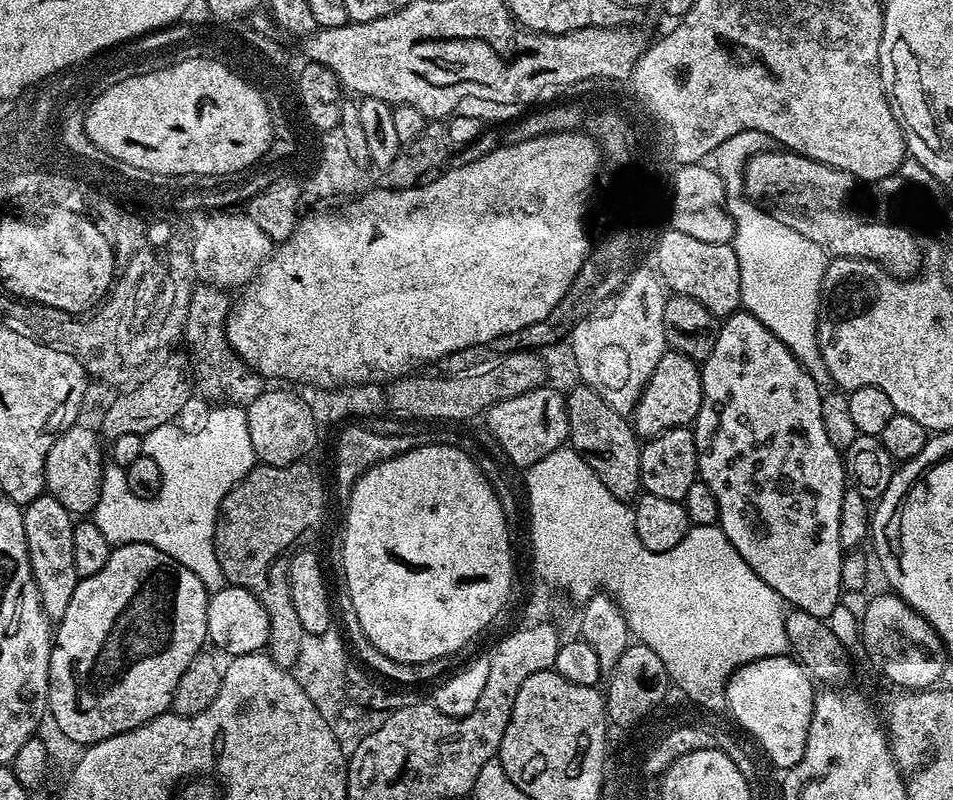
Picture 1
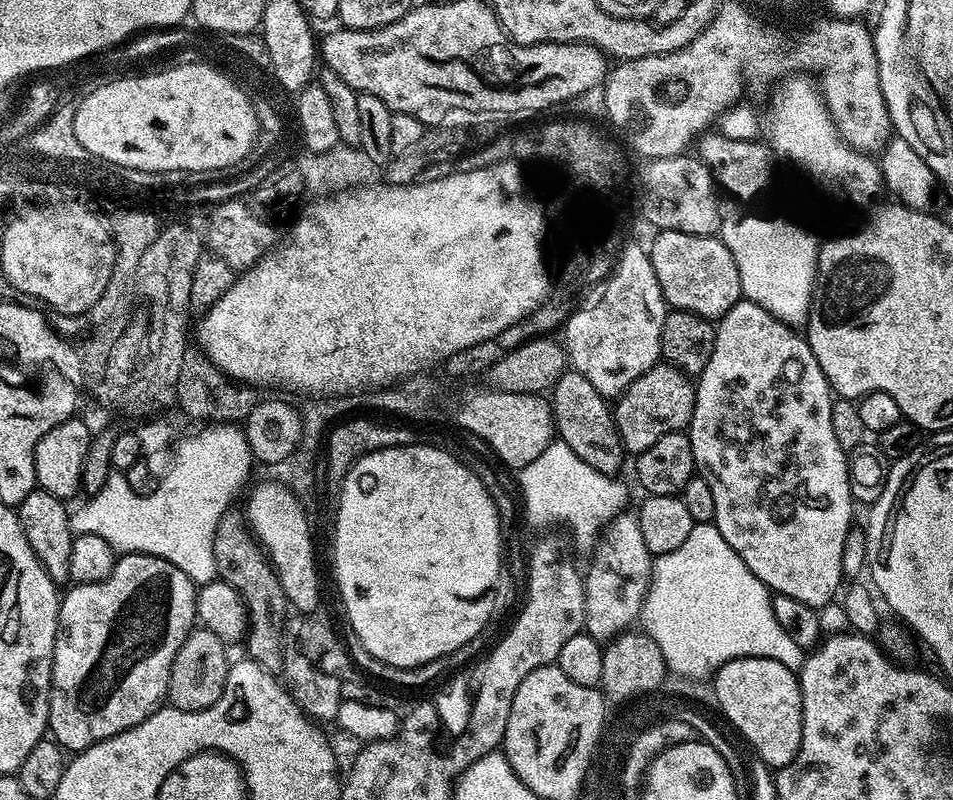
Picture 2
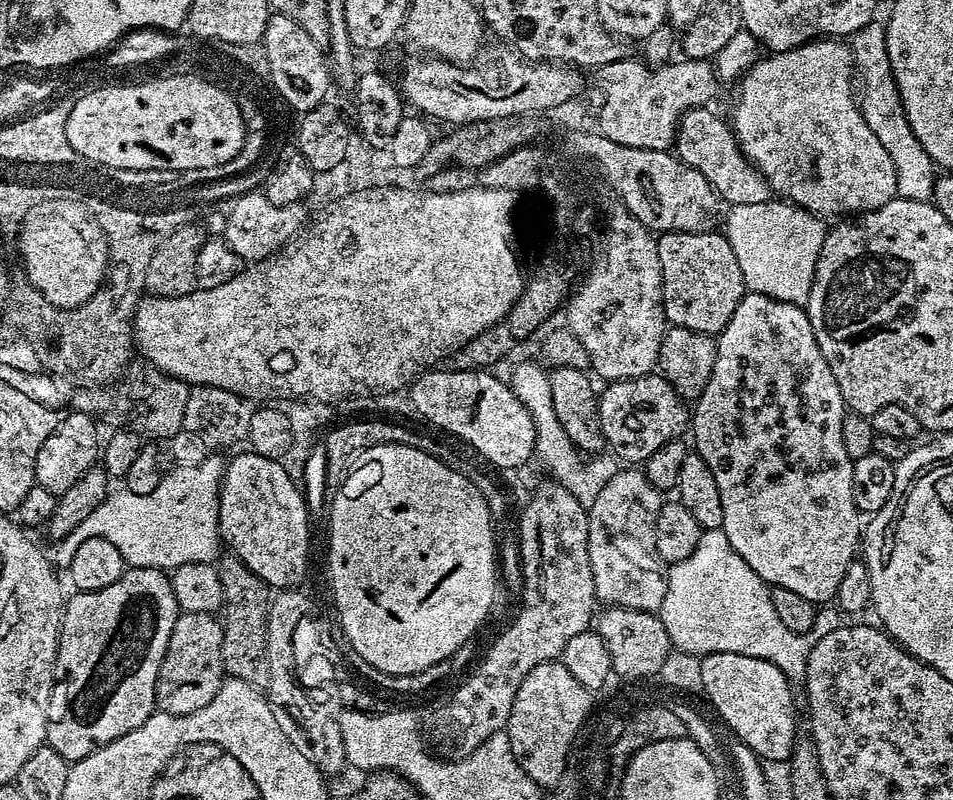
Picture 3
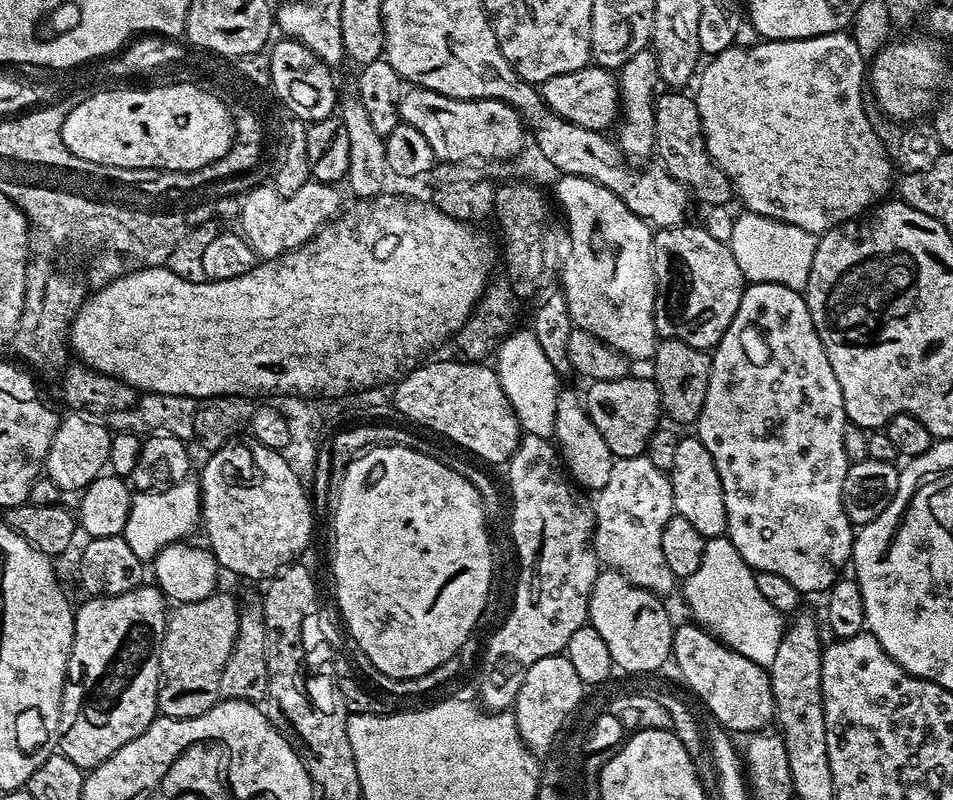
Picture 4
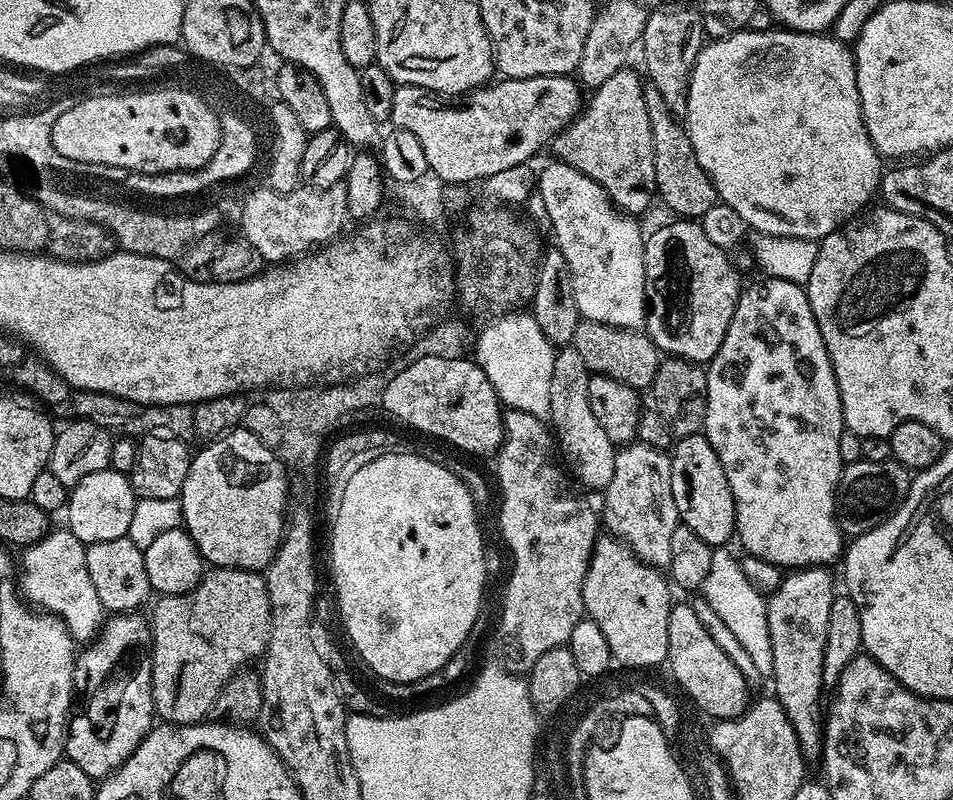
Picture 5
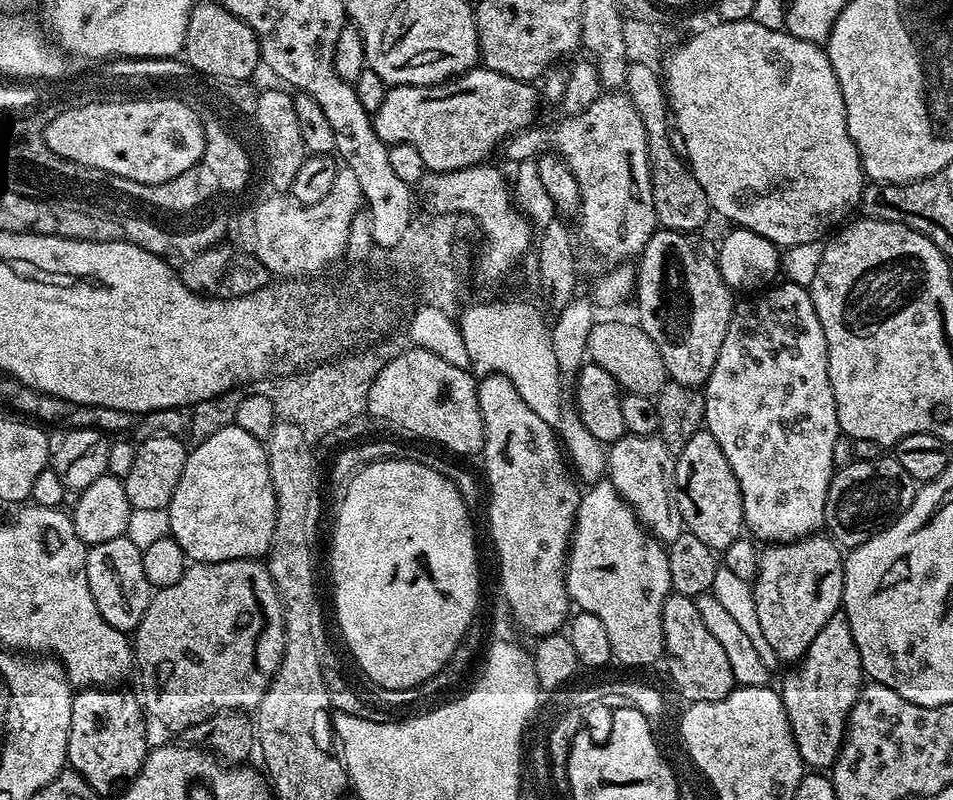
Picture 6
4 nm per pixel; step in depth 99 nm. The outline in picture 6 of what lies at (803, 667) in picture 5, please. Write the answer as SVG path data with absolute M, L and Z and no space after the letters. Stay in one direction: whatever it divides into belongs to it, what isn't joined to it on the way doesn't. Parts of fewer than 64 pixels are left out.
M827 534L804 536L800 540L790 540L787 544L773 543L761 551L752 593L754 606L758 610L758 622L762 622L762 634L766 634L766 642L774 646L777 661L798 662L806 650L810 650L810 642L818 638L818 630L830 622L833 614L841 611L844 602L844 562L840 545Z

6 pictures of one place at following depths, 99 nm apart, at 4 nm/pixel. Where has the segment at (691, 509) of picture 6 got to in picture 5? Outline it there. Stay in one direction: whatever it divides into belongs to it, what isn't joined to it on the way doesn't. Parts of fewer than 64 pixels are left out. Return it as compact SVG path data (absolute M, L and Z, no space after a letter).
M703 434L681 436L671 449L670 459L670 486L674 490L674 506L680 515L680 523L694 530L702 542L713 546L727 545L727 540L733 539L736 531L736 507L730 482L726 482L726 470L722 470L714 446L710 446Z

